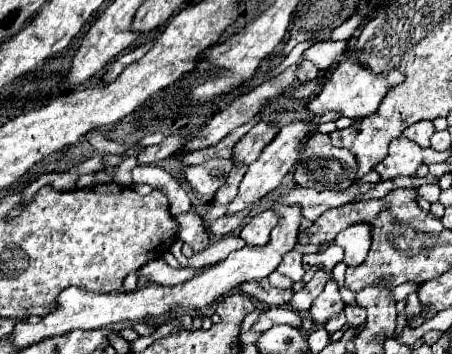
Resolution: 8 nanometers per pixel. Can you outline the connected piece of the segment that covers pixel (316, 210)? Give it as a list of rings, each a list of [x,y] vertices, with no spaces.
[[[367,184],[367,186],[351,186],[349,190],[345,192],[333,192],[333,190],[327,190],[327,192],[317,192],[317,190],[309,190],[309,188],[293,188],[293,190],[285,190],[277,202],[285,204],[285,206],[299,206],[301,208],[301,214],[303,218],[315,222],[325,210],[329,208],[339,208],[347,202],[353,202],[359,194],[367,192],[369,188],[373,188],[373,184]]]

